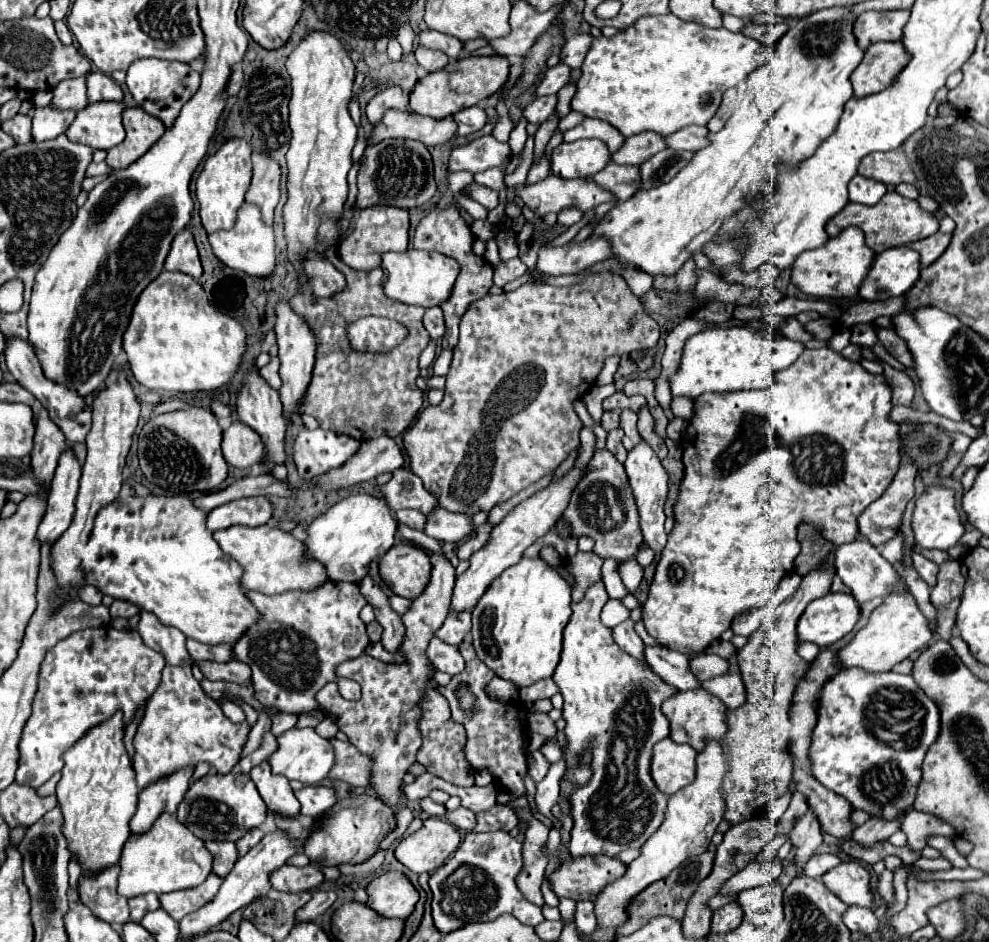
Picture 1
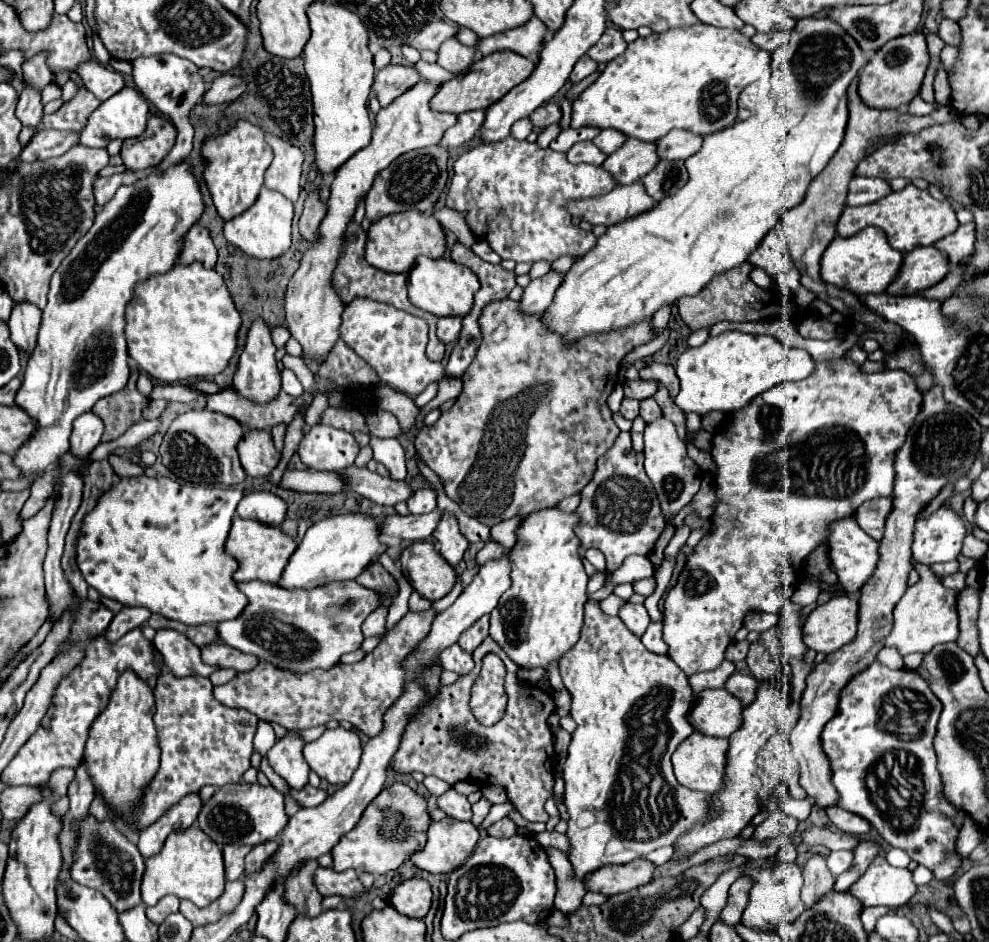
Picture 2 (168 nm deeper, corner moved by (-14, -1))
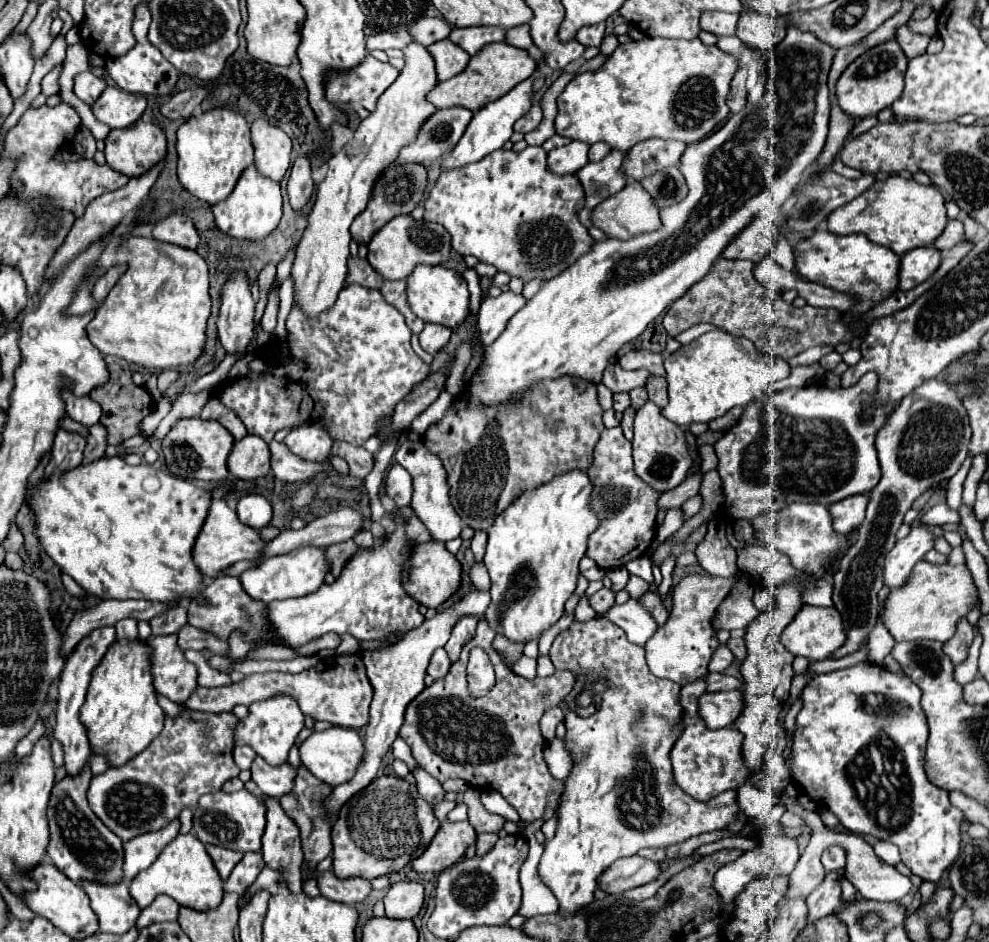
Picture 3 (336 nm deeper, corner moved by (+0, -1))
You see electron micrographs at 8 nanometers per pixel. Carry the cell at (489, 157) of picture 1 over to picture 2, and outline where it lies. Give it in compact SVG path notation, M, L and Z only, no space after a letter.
M514 138L502 140L500 144L478 144L470 152L462 154L454 162L454 176L450 182L450 190L446 196L446 208L462 212L470 232L480 242L488 242L490 248L502 260L514 262L528 262L534 264L538 260L554 262L560 256L572 256L574 260L582 258L596 246L596 236L580 226L570 224L570 214L566 204L580 198L594 198L610 192L616 182L602 172L600 166L572 166L566 160L566 154L554 152L550 148L540 148L538 144L520 142Z

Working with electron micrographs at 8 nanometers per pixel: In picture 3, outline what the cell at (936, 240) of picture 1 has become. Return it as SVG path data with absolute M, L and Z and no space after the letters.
M948 220L948 226L944 228L942 236L938 236L938 240L934 242L934 248L938 248L940 252L950 250L952 246L956 246L958 242L962 242L964 238L964 226L960 220Z

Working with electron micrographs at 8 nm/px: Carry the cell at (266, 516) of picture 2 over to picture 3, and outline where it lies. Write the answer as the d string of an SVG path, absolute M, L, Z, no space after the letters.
M246 494L238 500L236 514L242 524L246 524L254 530L260 530L260 528L268 526L272 520L272 506L260 494Z

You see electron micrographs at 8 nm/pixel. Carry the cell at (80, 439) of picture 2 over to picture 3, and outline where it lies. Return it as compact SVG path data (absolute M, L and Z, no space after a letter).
M66 390L66 392L62 394L62 398L64 398L64 402L66 402L66 412L68 412L68 416L70 416L72 420L80 422L80 424L86 426L86 428L90 428L90 426L94 426L94 424L100 422L102 410L100 410L100 406L98 406L94 400L90 400L90 396L76 398L70 390Z

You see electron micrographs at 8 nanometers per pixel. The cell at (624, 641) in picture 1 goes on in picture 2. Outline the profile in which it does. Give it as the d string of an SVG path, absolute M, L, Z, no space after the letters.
M626 602L618 616L622 618L622 622L628 626L628 630L632 630L636 636L642 636L644 634L644 628L650 624L650 616L644 608L644 604L632 604L632 602Z

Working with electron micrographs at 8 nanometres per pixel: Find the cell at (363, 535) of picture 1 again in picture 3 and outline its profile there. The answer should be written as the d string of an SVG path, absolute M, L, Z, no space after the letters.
M296 548L286 556L266 558L258 568L250 568L240 576L242 588L262 602L274 602L282 598L298 598L314 592L324 584L324 576L330 572L330 562L326 560L324 548Z

